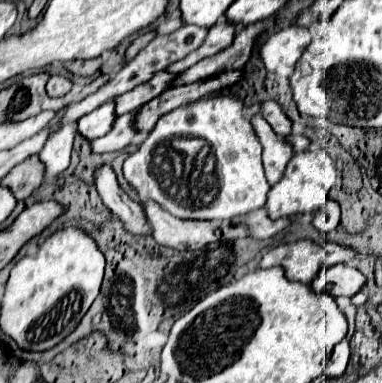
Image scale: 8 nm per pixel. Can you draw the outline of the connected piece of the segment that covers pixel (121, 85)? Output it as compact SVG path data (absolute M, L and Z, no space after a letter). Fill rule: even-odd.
M183 25L181 29L177 29L177 31L173 31L173 33L169 33L169 35L157 35L147 47L143 47L105 87L101 87L97 93L93 93L93 95L89 95L89 97L85 97L83 101L79 101L79 103L73 103L73 105L69 105L69 109L65 111L65 115L63 115L63 119L61 119L61 123L65 123L65 121L77 121L79 117L83 117L85 113L89 113L89 111L93 111L97 105L101 105L101 103L105 103L105 101L111 101L113 99L113 95L121 95L121 93L125 93L125 91L129 91L129 89L133 89L133 87L137 87L139 83L145 83L147 79L151 79L151 75L153 73L157 73L157 71L163 71L167 65L171 65L171 63L175 63L175 61L179 61L179 59L183 59L185 55L189 55L191 51L195 51L203 41L205 41L205 37L207 37L207 33L209 33L209 29L207 27L197 27L197 25Z

